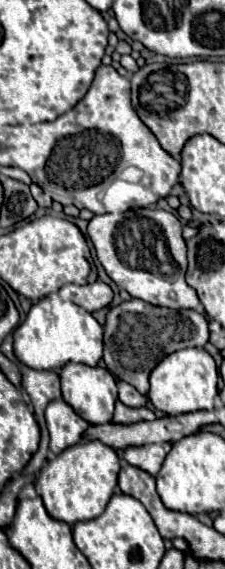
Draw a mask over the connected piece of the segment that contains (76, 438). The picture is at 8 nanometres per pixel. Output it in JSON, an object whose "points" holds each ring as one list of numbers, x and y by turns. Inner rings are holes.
{"points":[[52,400,52,404,48,404,46,424,50,432,50,450,54,454,78,444,90,426,84,418,76,416,72,406,64,404,64,400]]}

